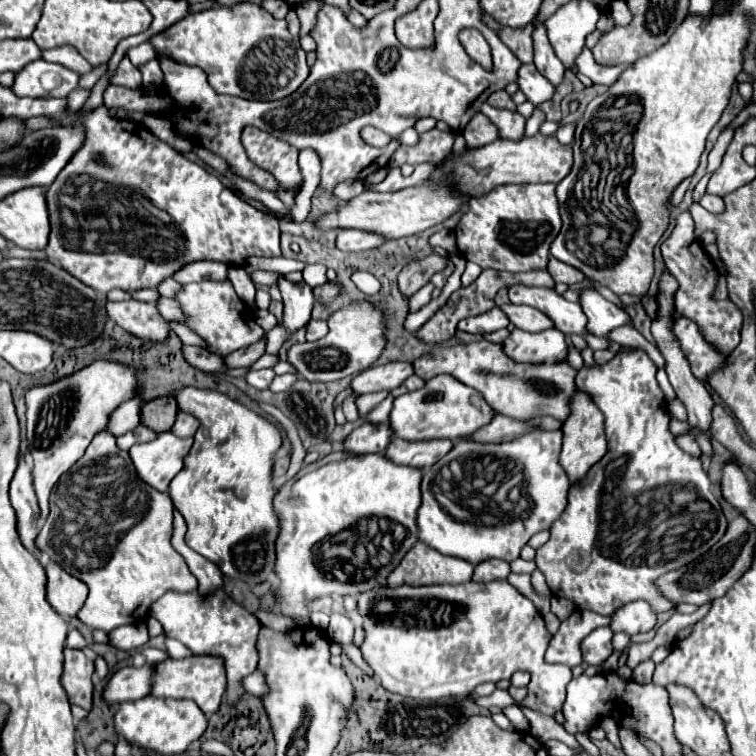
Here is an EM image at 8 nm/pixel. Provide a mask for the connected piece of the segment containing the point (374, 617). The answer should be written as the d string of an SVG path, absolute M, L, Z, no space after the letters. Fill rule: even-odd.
M507 581L491 583L465 583L465 585L399 585L395 589L381 585L375 591L365 591L357 599L359 613L363 617L365 639L361 643L361 653L365 663L373 669L379 683L397 695L411 699L441 699L441 697L463 697L471 695L481 683L497 683L501 679L511 679L515 671L529 671L531 681L527 686L528 695L517 702L520 707L539 711L543 715L555 717L565 701L565 687L571 681L571 667L549 665L543 661L551 633L545 629L543 617L535 611L535 605L523 597ZM379 601L391 603L391 609L381 607Z

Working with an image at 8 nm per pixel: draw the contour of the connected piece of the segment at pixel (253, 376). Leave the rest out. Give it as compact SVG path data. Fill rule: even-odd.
M261 369L261 371L251 371L251 373L247 373L247 375L245 375L247 383L249 383L249 385L253 385L255 389L269 389L269 385L271 385L273 377L275 377L273 369Z

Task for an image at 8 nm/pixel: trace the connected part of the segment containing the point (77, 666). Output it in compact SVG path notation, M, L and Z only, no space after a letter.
M65 647L65 669L61 683L69 695L69 701L87 711L93 705L93 683L91 683L93 671L95 661L91 657L87 657L81 649Z

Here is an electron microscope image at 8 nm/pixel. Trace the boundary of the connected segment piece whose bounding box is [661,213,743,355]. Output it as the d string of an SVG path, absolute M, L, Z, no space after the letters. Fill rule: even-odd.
M683 213L677 217L675 229L669 235L669 239L661 245L665 269L677 279L679 287L675 291L675 313L689 317L699 323L699 331L703 331L703 339L707 343L715 343L717 351L723 351L723 355L731 353L739 345L739 333L743 325L743 315L739 307L731 301L717 301L713 297L719 273L715 269L715 263L711 261L709 253L705 251L703 243L695 235L695 221L689 213Z

